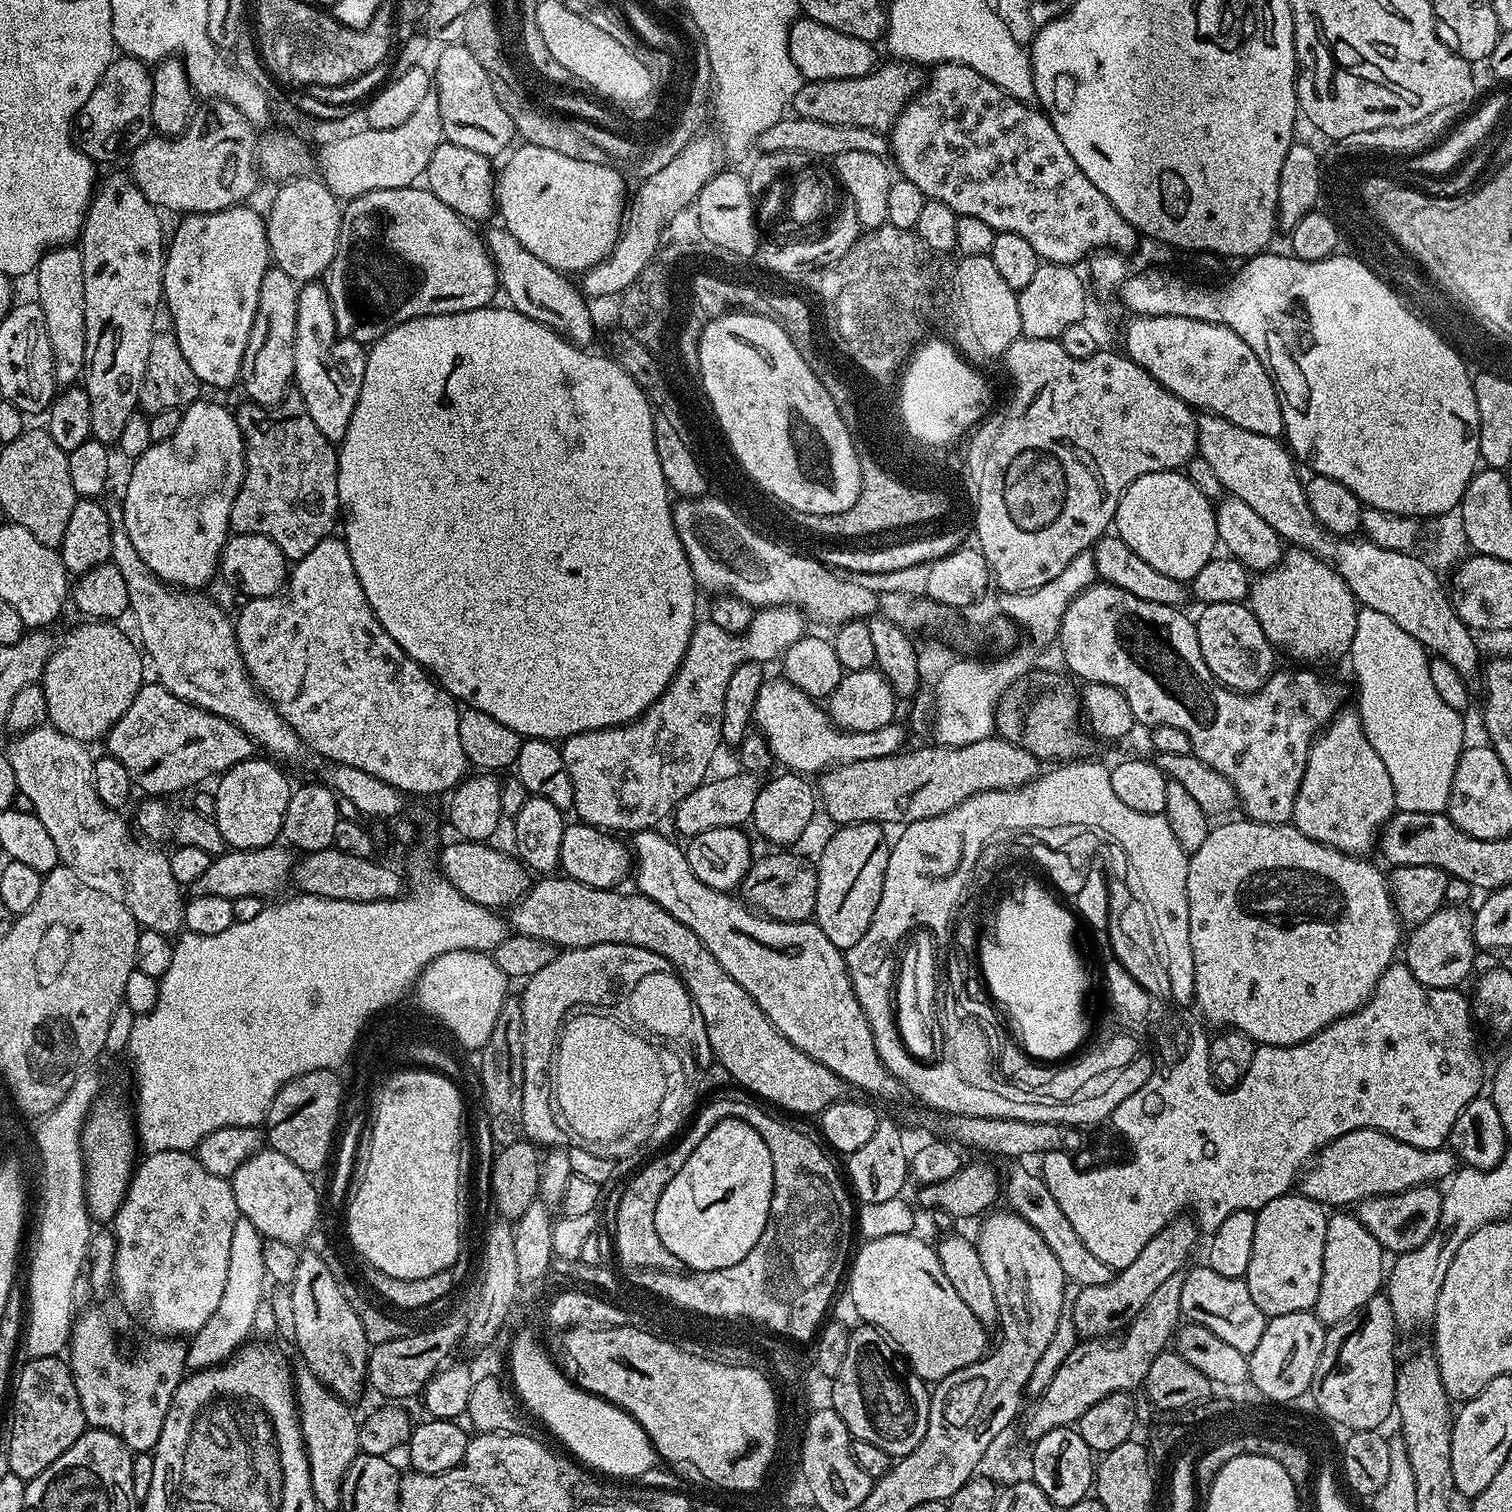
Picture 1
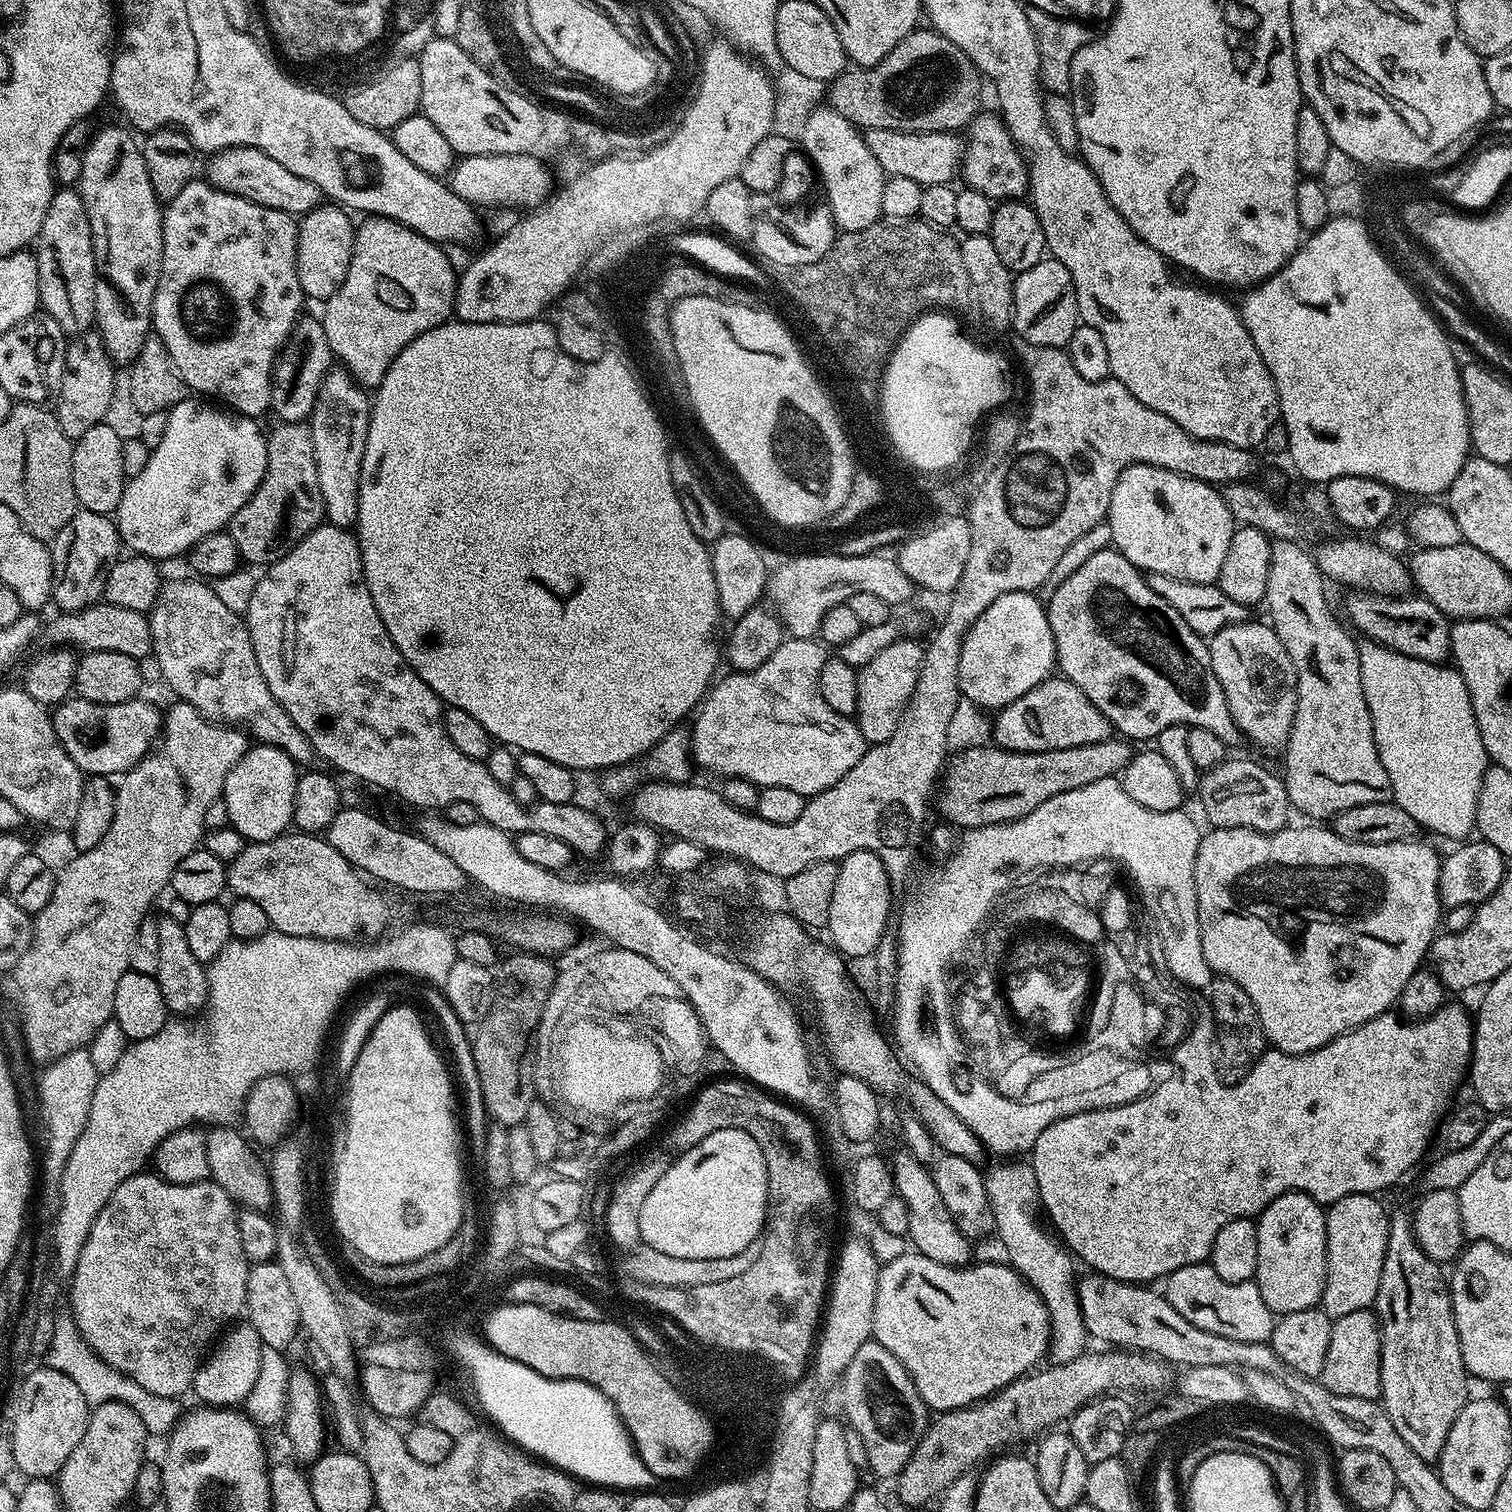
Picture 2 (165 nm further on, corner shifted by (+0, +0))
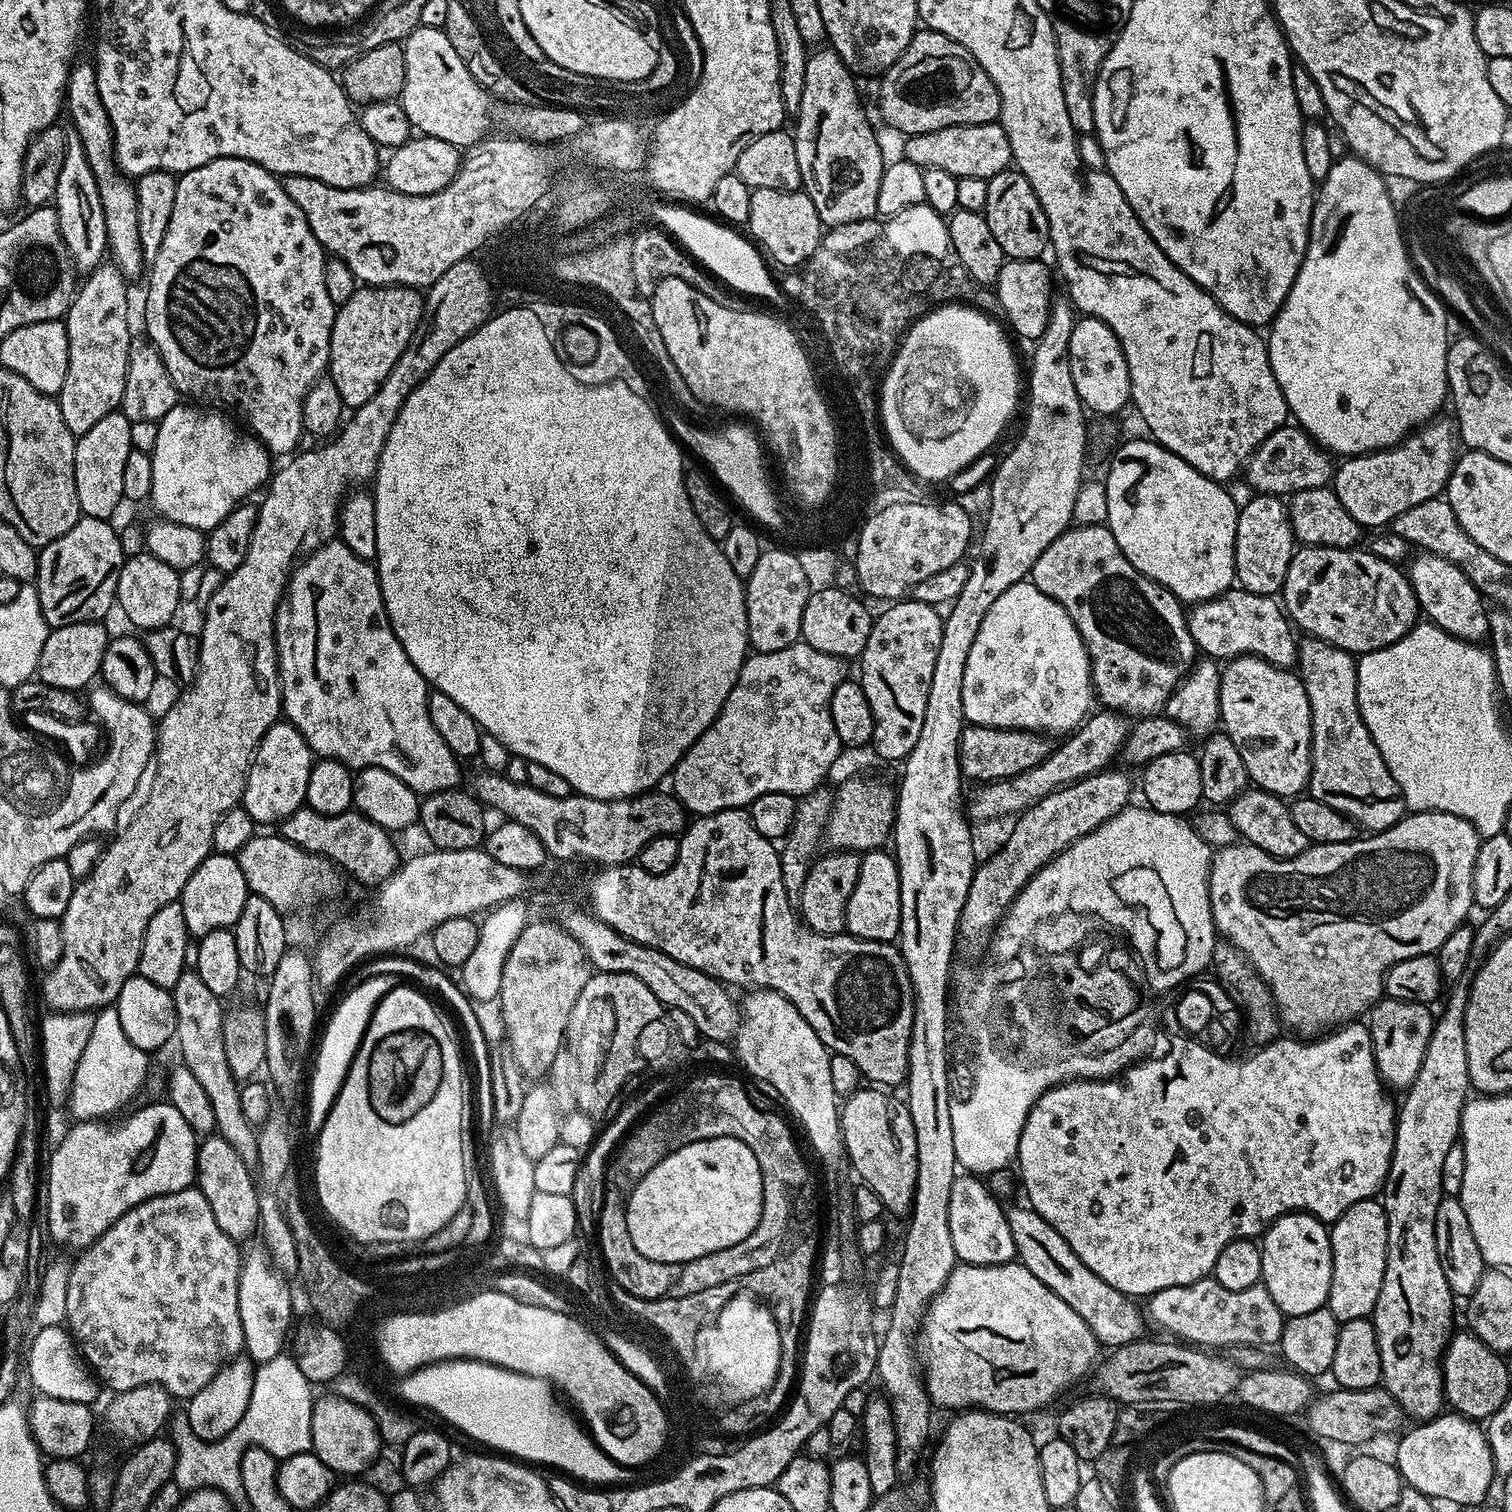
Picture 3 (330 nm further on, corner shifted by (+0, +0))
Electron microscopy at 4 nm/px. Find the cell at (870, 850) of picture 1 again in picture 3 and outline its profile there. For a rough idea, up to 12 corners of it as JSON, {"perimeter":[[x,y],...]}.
{"perimeter":[[891,851],[865,852],[847,935],[895,941],[900,883]]}

